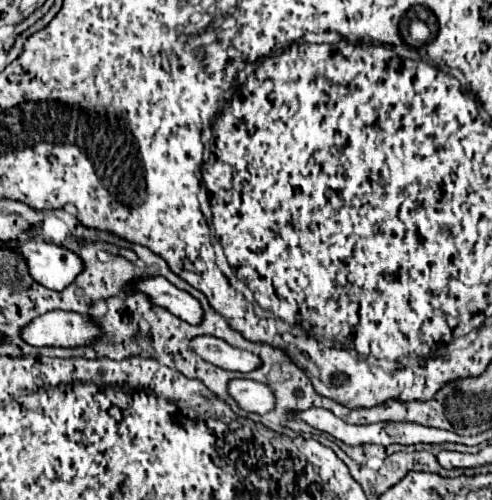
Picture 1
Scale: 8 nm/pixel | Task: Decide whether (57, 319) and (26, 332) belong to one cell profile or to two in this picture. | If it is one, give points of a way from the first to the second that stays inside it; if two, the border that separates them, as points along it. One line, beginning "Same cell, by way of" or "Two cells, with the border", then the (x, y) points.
Same cell, by way of (41, 329)

